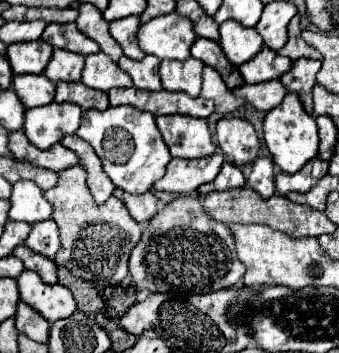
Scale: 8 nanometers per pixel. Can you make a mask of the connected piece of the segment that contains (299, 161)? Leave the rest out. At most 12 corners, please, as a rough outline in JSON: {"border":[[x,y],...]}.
{"border":[[295,93],[265,115],[273,161],[297,173],[317,155],[317,123]]}

